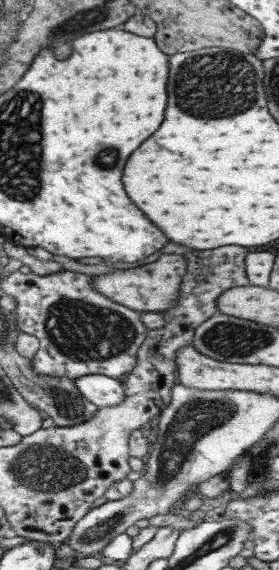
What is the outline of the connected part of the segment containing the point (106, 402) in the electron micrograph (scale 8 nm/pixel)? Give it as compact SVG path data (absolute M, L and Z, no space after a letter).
M90 374L75 382L82 397L99 408L120 406L126 400L126 386L120 379L104 374Z

